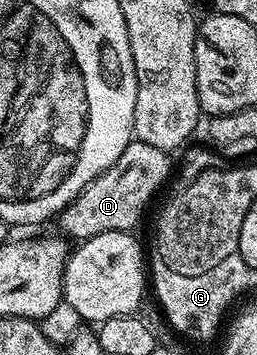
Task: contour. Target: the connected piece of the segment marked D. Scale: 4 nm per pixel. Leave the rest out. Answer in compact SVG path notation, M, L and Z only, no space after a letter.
M132 140L118 155L118 159L98 179L90 182L78 196L58 214L59 232L73 242L88 241L94 235L106 231L135 230L135 225L144 217L144 208L152 201L152 196L164 185L168 172L173 172L174 161L165 150L150 147L150 143Z

